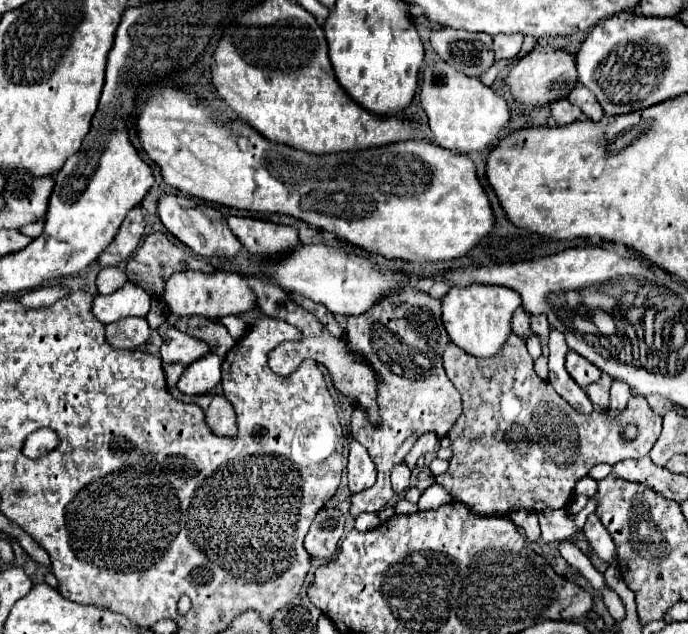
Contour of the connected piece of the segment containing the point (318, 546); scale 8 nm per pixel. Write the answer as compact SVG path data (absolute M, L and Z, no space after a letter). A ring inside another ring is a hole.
M324 507L316 513L304 547L314 559L328 559L336 553L338 541L344 533L344 513L336 507Z

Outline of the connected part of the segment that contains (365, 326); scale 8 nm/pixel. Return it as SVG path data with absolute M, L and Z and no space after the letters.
M404 285L380 299L364 315L348 317L346 343L378 377L378 423L374 425L370 415L358 405L352 413L352 437L368 449L378 471L376 483L352 497L350 513L356 517L364 511L384 509L394 495L388 483L392 467L406 457L420 435L434 431L438 437L446 437L460 417L462 399L442 367L442 353L450 343L442 323L442 299Z

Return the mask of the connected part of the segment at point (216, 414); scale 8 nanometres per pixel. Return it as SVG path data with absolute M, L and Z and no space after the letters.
M170 387L174 399L184 403L194 403L202 407L206 415L206 425L216 435L236 435L236 415L232 405L222 395L184 395L178 387Z

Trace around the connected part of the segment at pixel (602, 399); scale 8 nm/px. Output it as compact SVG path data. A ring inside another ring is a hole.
M604 373L596 383L588 385L588 387L584 389L584 391L588 393L590 401L592 401L596 407L600 407L602 411L608 409L608 389L610 389L610 383L612 383L612 379Z

